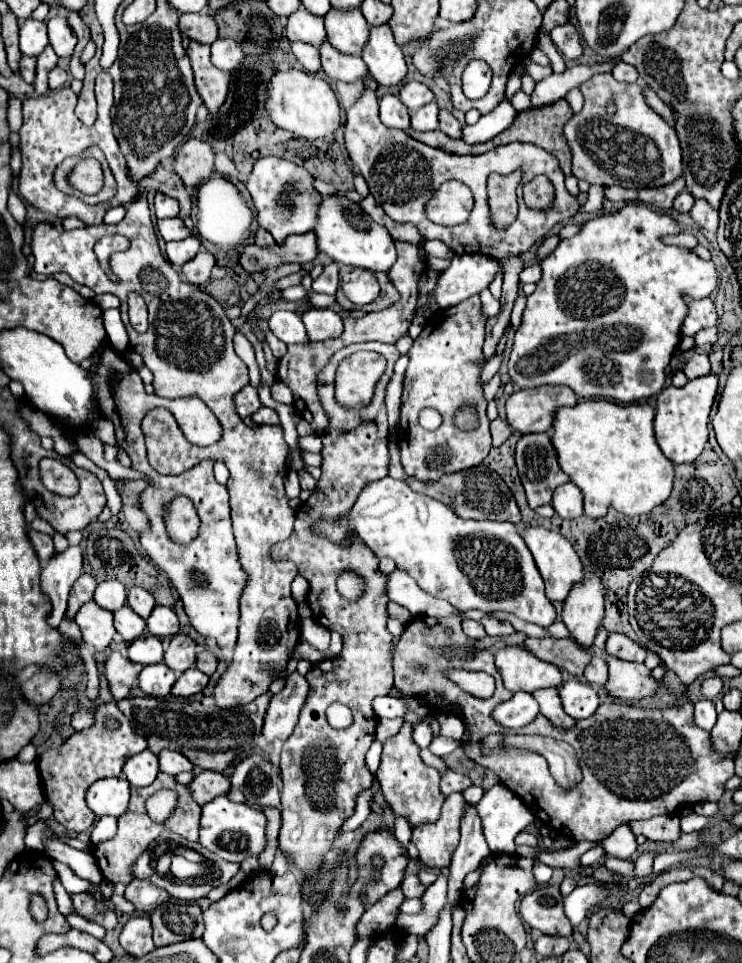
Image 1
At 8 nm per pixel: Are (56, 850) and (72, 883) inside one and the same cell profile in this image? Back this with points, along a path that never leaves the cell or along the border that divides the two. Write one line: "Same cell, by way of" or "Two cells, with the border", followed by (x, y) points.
Two cells, with the border (51, 859), (66, 864), (79, 878), (88, 880), (91, 883)

